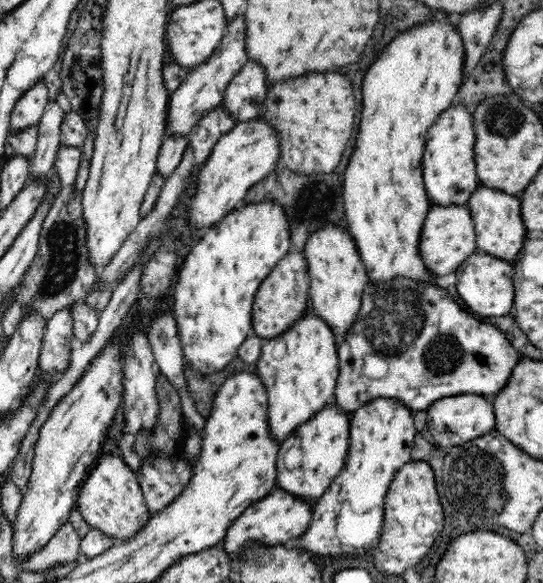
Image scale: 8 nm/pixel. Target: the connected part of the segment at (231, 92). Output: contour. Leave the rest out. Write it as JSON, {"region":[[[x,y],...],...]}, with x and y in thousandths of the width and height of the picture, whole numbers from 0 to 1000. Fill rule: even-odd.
{"region":[[[457,103],[424,139],[405,180],[433,208],[453,209],[479,199],[494,154],[486,120]]]}

